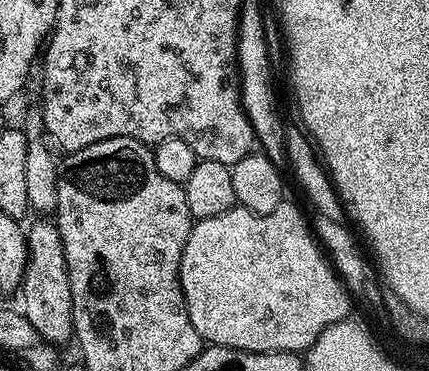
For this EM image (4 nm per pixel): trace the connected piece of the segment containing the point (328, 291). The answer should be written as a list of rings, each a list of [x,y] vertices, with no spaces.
[[[283,200],[267,214],[254,214],[243,206],[220,216],[197,219],[191,225],[188,244],[180,258],[178,277],[188,308],[192,328],[200,332],[203,343],[275,354],[281,350],[305,352],[324,332],[326,326],[347,321],[351,295],[328,261],[311,223],[298,206]]]

